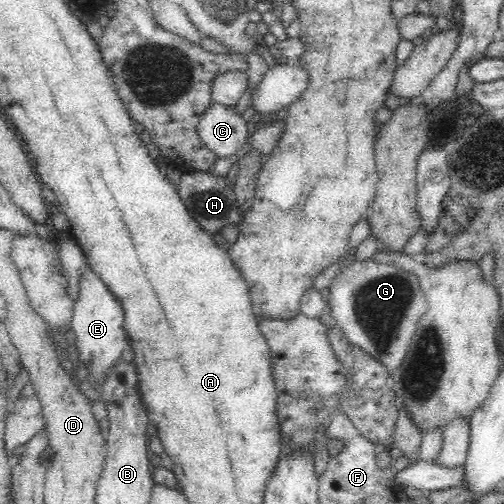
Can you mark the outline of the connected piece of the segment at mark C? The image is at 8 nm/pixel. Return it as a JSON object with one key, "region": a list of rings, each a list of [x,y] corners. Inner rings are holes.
{"region":[[[216,103],[202,113],[198,132],[201,141],[216,158],[236,154],[248,138],[248,126],[244,117],[234,112],[234,106]]]}

